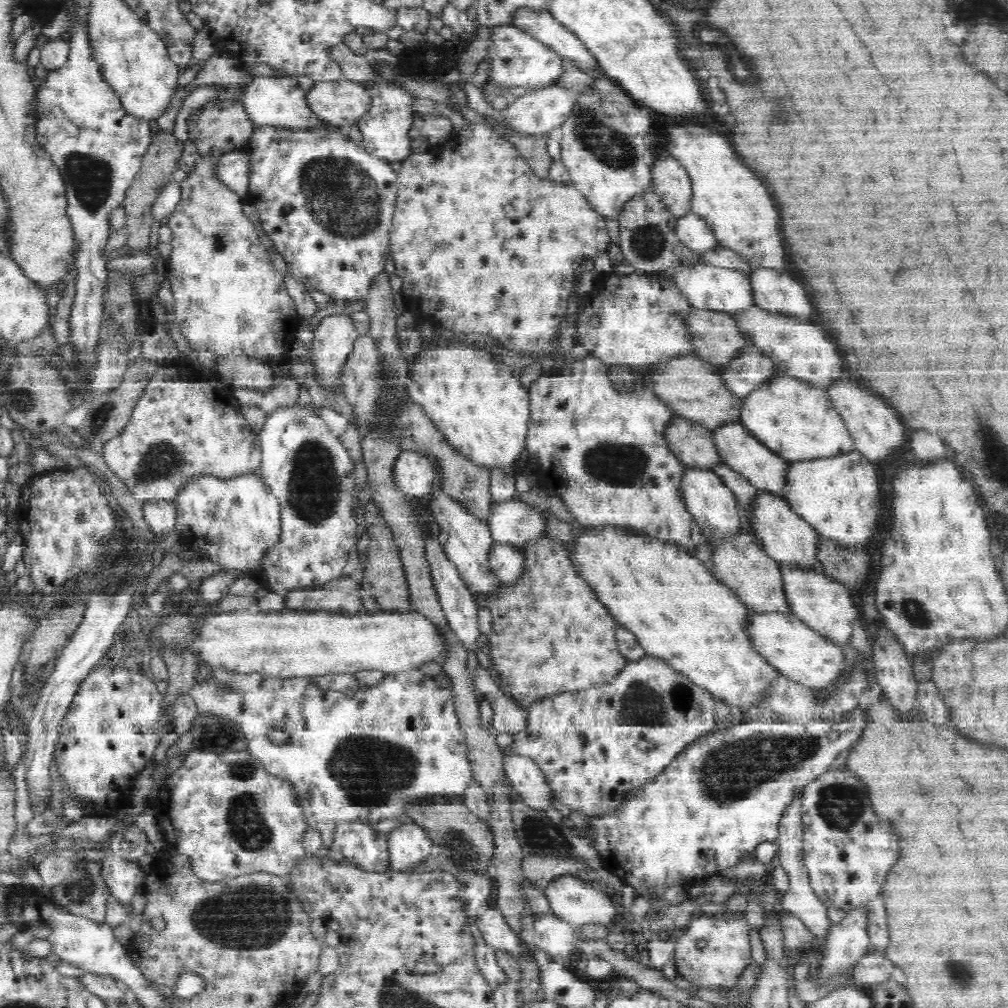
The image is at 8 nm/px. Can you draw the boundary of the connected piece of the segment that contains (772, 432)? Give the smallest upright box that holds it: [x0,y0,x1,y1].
[740,376,855,463]

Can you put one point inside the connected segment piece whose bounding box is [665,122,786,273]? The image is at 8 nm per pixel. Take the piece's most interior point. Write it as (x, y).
(742, 215)

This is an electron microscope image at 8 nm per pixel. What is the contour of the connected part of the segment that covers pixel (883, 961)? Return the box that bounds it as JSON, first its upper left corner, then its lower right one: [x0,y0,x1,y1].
[849,951,894,990]

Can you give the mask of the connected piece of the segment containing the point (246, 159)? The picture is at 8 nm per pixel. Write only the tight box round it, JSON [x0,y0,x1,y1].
[218,146,253,198]

